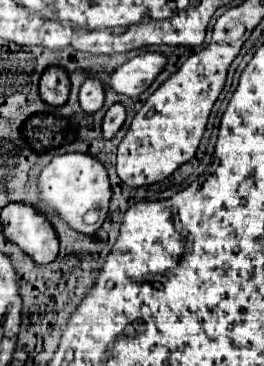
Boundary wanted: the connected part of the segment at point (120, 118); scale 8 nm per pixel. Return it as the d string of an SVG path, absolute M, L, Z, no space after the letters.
M114 104L114 106L108 108L108 112L106 112L106 116L104 116L104 122L102 122L102 134L104 134L106 140L110 140L110 138L118 132L118 128L120 128L122 122L124 122L124 118L126 118L124 106Z

